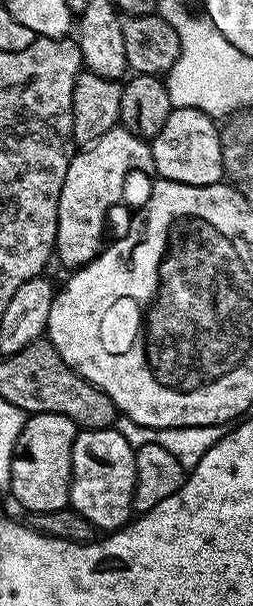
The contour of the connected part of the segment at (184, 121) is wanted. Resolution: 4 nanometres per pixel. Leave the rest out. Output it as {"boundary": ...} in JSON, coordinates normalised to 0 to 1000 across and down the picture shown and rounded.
{"boundary":[[[759,178],[676,180],[648,211],[593,234],[609,287],[711,304],[834,307],[885,294],[877,223],[850,196]]]}

